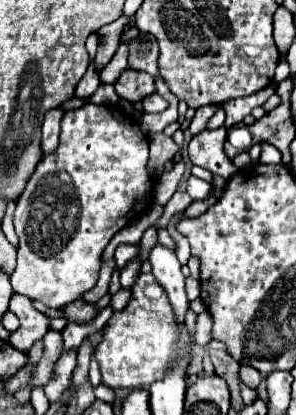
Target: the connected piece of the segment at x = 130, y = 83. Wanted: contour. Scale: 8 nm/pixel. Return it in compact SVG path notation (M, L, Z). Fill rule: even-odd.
M125 70L115 82L115 90L129 102L141 102L145 96L155 94L155 82L149 74L137 70Z

